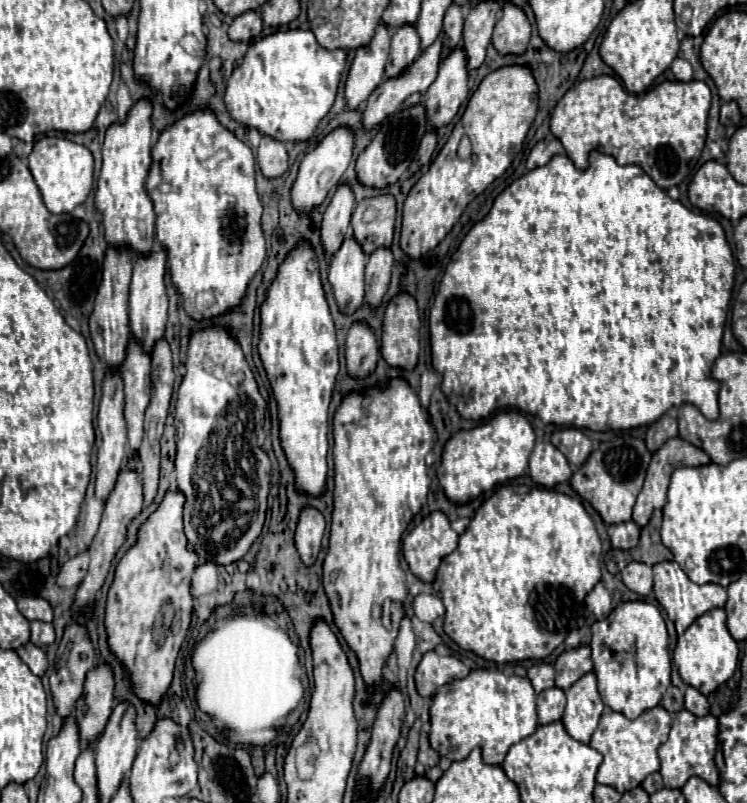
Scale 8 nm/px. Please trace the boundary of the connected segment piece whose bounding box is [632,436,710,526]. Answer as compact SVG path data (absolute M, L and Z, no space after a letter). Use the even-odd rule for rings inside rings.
M670 438L660 450L652 454L652 462L648 466L646 482L642 492L638 494L632 520L638 526L646 526L652 510L664 508L666 504L666 492L670 474L680 466L700 466L708 464L710 456L704 450L698 450L696 446L690 446L690 442L682 438Z

